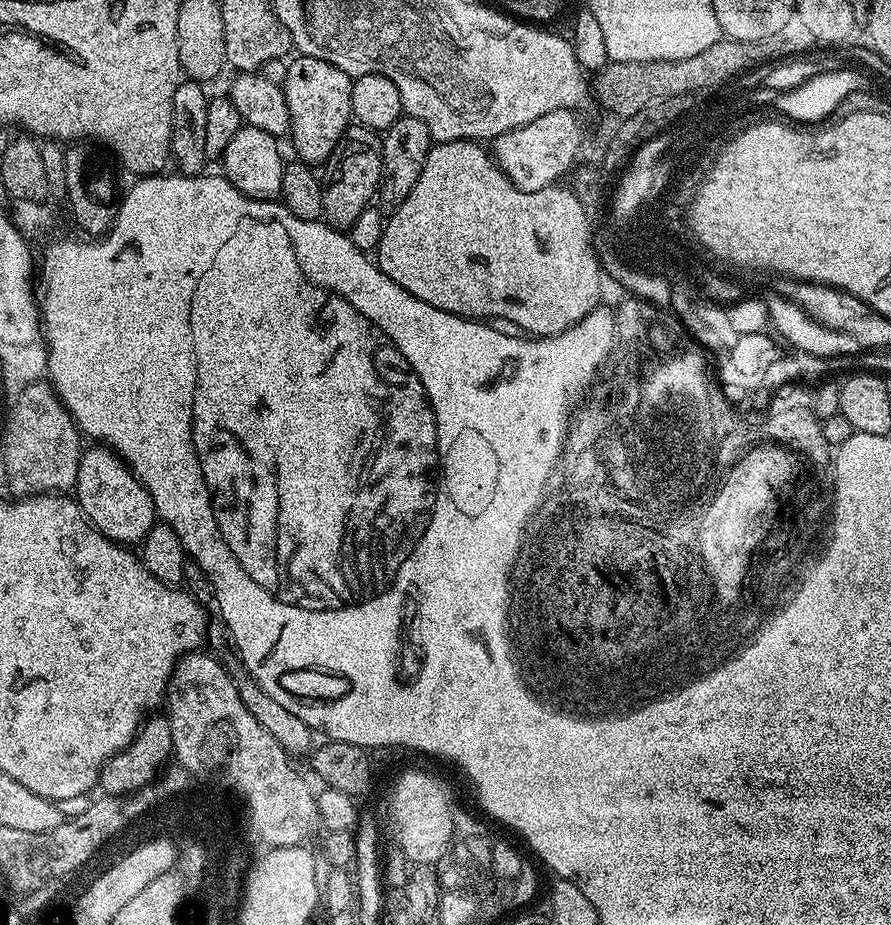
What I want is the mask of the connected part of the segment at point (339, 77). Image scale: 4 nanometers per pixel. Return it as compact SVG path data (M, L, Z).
M297 55L288 65L282 85L286 106L290 110L290 141L299 159L309 166L320 166L336 149L336 143L353 123L352 82L338 66L322 58Z

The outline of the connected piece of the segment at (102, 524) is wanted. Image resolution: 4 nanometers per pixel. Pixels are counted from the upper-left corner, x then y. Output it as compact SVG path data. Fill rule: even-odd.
M92 446L78 466L74 499L94 528L115 544L139 545L158 522L150 494L128 465L107 446Z

